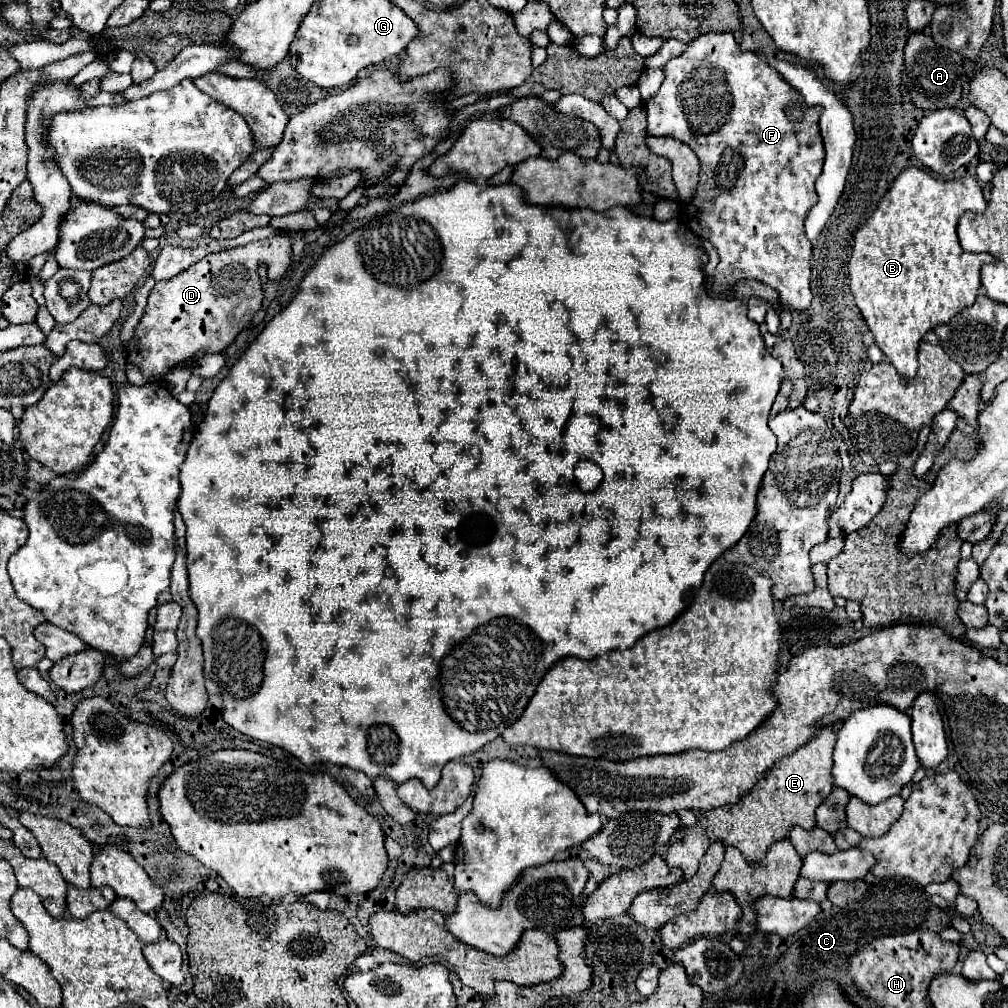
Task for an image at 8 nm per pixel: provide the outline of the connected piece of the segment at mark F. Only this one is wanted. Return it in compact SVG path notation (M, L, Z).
M719 33L719 35L701 35L697 41L693 41L685 53L677 59L671 59L665 67L665 81L661 85L661 89L657 91L657 95L653 99L649 99L647 105L647 133L653 137L673 137L685 145L689 145L693 149L693 153L699 157L699 183L697 189L691 197L689 203L683 205L681 210L681 220L694 234L699 235L701 239L713 243L713 247L717 249L721 261L717 265L717 275L715 275L715 283L713 283L713 291L717 293L725 293L733 281L741 281L741 279L755 279L763 285L769 285L771 289L775 289L779 293L779 309L787 309L791 313L801 313L807 311L811 307L811 289L809 289L809 281L811 281L811 259L813 259L813 247L811 241L805 237L805 213L817 203L817 193L815 193L815 179L819 177L821 169L823 169L823 159L825 159L825 151L823 151L823 141L819 135L819 113L821 109L817 107L809 107L805 105L805 99L801 97L801 93L797 89L793 89L789 83L783 81L783 77L771 67L767 65L765 59L761 59L757 53L753 51L741 51L741 47L737 45L737 41L733 39L733 33Z

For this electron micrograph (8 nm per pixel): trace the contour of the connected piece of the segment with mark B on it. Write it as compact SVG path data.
M909 167L901 171L887 195L881 199L865 227L855 235L853 257L849 261L851 291L855 303L863 313L869 331L875 335L875 343L895 365L901 377L913 379L917 373L917 349L927 331L937 325L949 323L957 313L975 303L979 291L979 271L983 263L993 263L995 257L989 253L967 253L961 249L957 239L957 221L965 211L985 211L987 201L975 177L963 177L955 181L935 179L929 171Z

